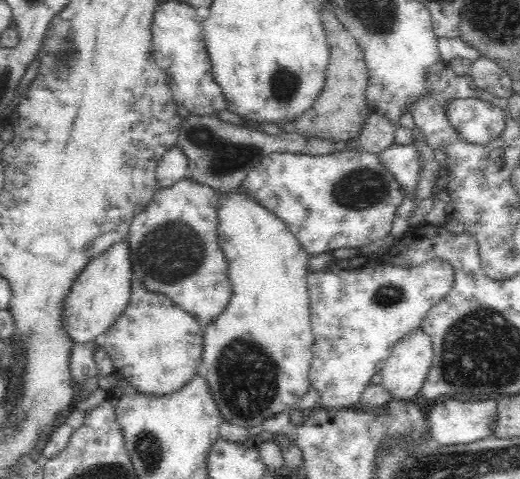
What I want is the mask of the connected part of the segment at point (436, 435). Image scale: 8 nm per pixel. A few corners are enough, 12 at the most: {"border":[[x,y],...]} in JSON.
{"border":[[496,401],[432,402],[429,437],[464,445],[492,436]]}

